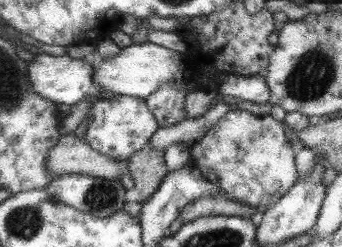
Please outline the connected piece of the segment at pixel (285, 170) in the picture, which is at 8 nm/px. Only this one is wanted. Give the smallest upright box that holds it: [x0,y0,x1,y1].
[189,108,299,210]

